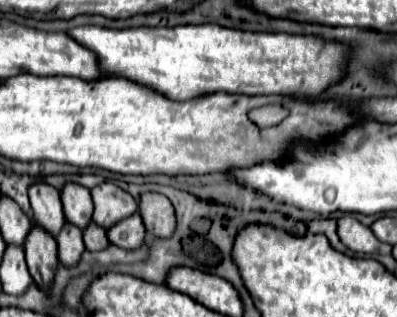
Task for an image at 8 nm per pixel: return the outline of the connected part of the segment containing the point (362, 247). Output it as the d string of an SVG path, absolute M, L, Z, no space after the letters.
M344 216L338 220L338 236L340 236L342 244L346 248L350 248L352 252L374 254L374 252L378 252L378 246L380 246L380 240L376 240L372 230L350 216Z

